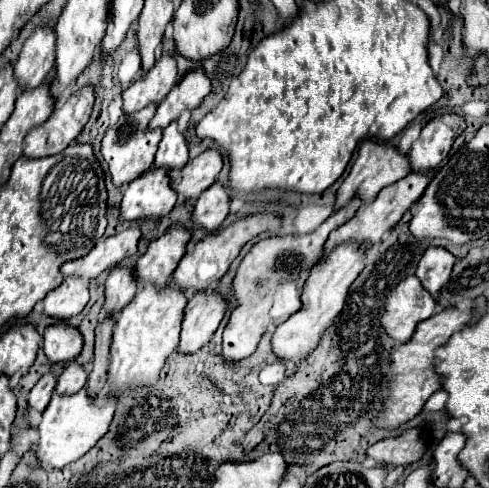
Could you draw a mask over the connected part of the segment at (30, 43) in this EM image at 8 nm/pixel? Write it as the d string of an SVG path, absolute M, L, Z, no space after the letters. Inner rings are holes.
M38 25L26 39L22 53L16 61L16 79L20 89L34 89L44 81L46 73L54 67L56 59L56 33L52 25Z

